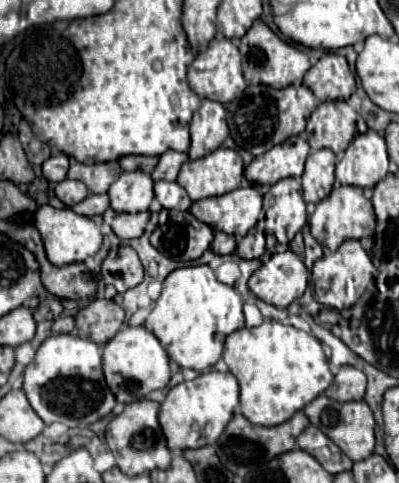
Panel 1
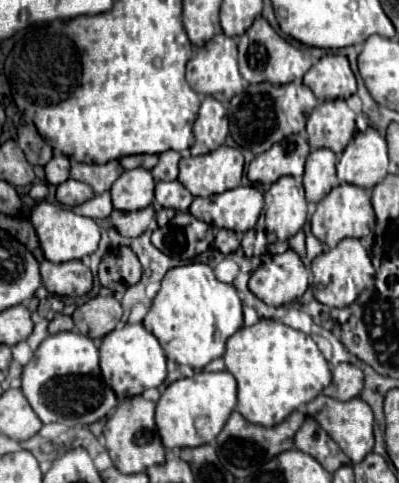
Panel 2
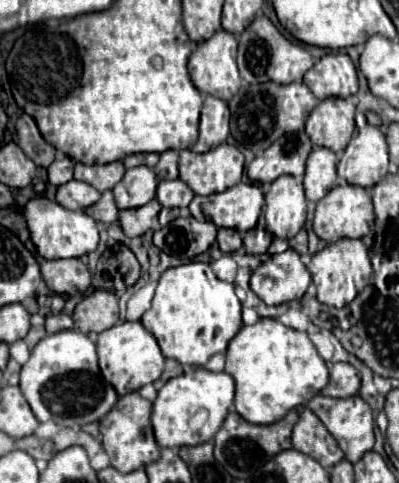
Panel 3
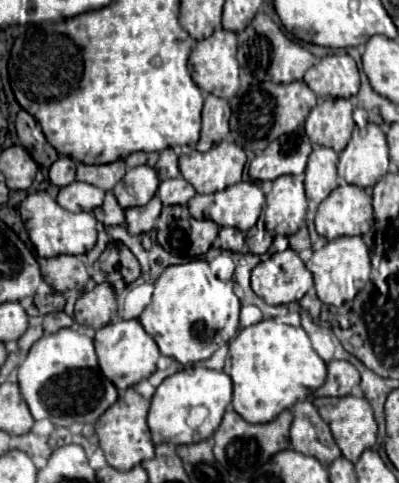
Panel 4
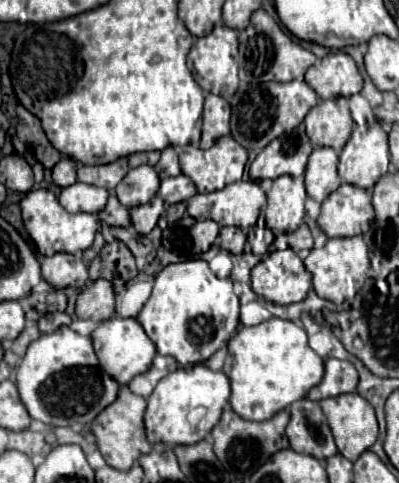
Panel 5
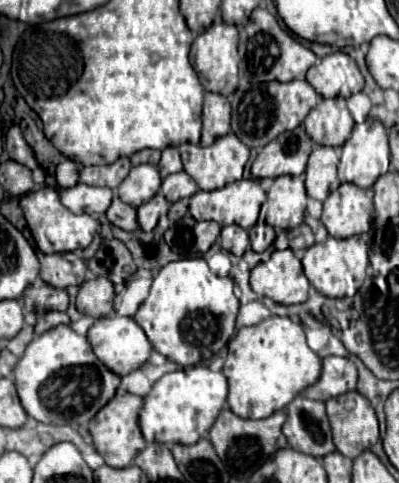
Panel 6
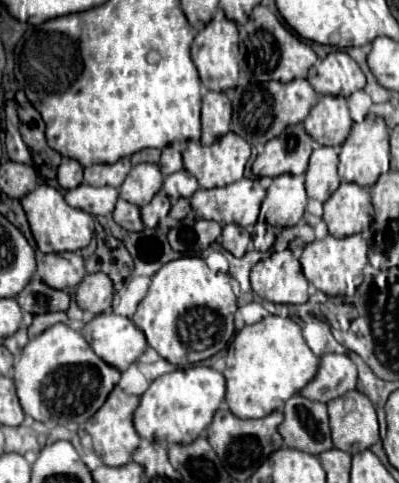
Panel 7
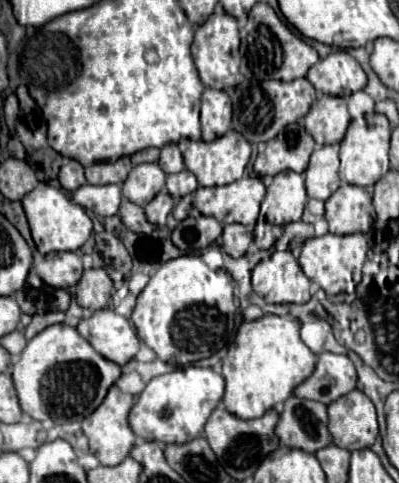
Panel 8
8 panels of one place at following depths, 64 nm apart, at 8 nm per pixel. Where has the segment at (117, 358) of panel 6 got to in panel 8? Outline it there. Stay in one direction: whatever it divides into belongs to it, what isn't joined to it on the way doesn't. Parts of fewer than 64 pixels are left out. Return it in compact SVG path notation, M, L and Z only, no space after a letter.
M112 308L96 310L88 320L78 324L78 332L100 356L118 366L124 366L140 350L140 340L130 320L116 314Z

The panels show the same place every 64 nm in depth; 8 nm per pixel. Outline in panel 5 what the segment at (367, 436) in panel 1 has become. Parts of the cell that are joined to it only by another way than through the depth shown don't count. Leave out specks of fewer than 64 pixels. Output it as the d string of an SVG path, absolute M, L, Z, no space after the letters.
M340 394L340 396L334 396L334 398L324 398L324 400L320 400L320 406L322 406L322 412L324 412L324 416L330 424L332 434L334 434L338 452L344 458L356 462L358 456L362 452L366 452L376 442L378 422L376 422L376 416L374 416L374 408L360 394Z

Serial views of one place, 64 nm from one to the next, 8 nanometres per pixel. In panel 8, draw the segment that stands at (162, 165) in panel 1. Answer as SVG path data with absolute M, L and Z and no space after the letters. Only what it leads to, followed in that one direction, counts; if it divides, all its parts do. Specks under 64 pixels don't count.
M166 144L162 148L162 154L160 154L160 168L166 172L166 174L174 174L174 172L180 172L184 170L184 160L182 160L182 154L178 150L176 144Z

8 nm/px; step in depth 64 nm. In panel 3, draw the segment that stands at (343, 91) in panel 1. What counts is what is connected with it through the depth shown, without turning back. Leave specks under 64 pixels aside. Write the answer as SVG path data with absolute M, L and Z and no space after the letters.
M326 54L306 72L304 84L320 104L328 98L348 98L356 94L358 74L348 54Z

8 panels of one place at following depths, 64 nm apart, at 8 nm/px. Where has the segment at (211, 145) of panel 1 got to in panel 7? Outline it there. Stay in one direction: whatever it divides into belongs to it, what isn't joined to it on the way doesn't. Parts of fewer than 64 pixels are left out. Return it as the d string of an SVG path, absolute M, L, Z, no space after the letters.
M208 90L202 98L202 144L212 144L230 132L232 106L224 92Z

